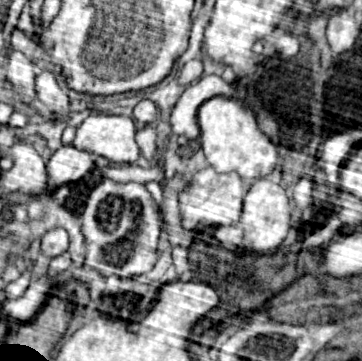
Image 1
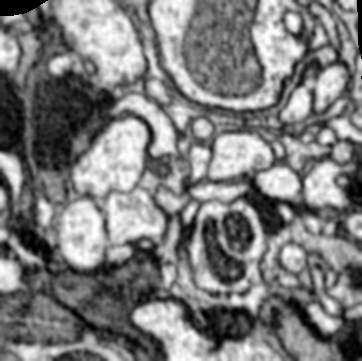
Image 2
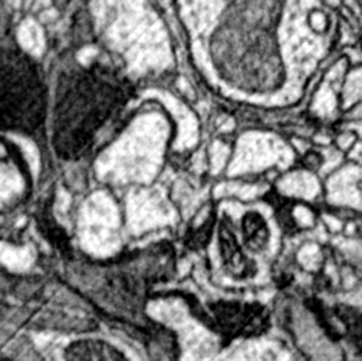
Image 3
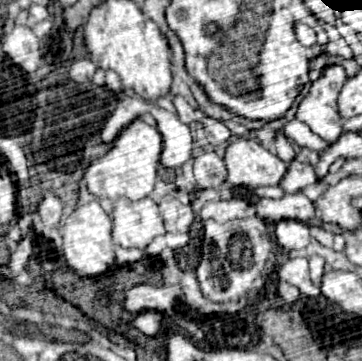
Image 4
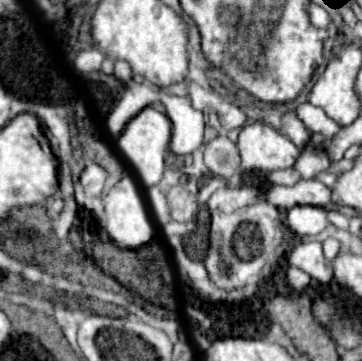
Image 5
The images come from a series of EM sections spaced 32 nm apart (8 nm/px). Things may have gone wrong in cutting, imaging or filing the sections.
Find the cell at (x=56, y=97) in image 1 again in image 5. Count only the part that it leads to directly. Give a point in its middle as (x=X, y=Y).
(x=336, y=91)

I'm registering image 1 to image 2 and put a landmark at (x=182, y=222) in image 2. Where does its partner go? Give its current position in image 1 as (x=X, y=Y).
(x=164, y=204)

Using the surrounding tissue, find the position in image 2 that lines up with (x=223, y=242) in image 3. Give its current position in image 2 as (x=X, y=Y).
(x=207, y=245)

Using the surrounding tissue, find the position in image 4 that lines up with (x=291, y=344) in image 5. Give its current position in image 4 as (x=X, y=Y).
(x=284, y=355)

